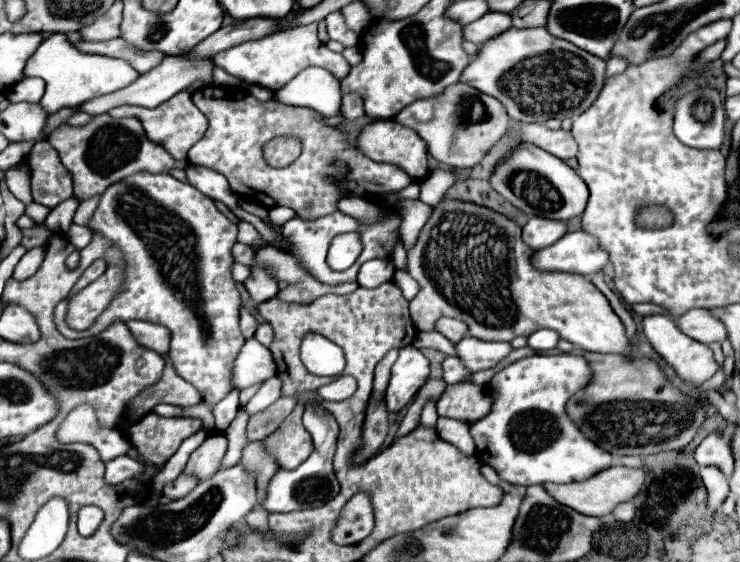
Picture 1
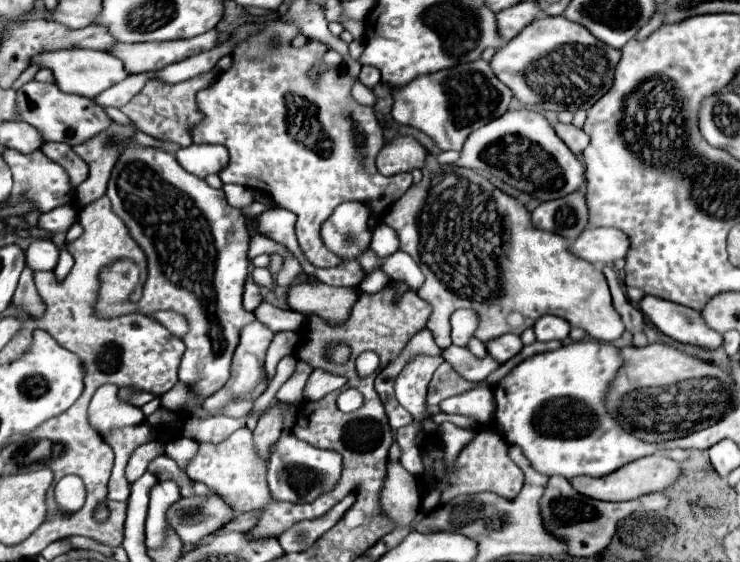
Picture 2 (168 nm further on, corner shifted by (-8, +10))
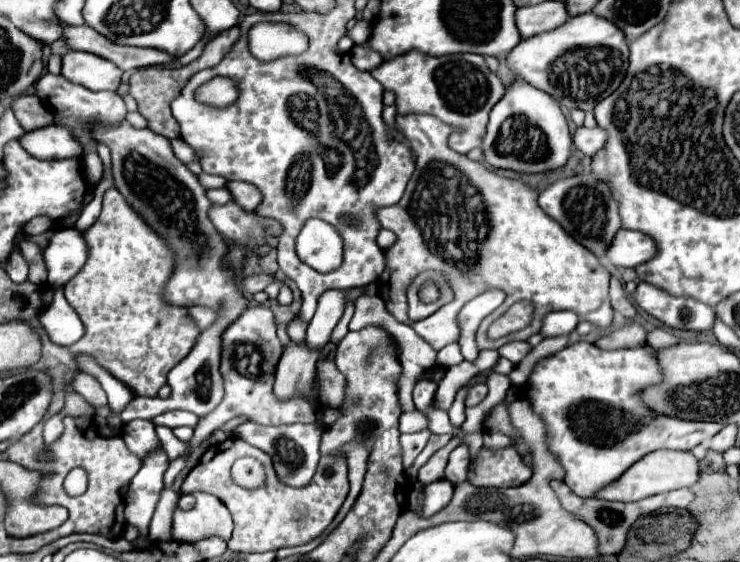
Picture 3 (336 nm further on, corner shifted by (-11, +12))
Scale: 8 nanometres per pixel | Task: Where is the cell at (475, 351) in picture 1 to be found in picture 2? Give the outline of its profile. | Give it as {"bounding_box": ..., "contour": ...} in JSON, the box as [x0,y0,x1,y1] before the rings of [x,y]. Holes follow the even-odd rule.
{"bounding_box":[486,334,522,364],"contour":[[[504,334],[492,342],[486,344],[488,348],[488,354],[498,362],[498,364],[504,364],[506,360],[510,360],[512,356],[516,356],[520,350],[522,350],[522,340],[520,336],[516,334]]]}

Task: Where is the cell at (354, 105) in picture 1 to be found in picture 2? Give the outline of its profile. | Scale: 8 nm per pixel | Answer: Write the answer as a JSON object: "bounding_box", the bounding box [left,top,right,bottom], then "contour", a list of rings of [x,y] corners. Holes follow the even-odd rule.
{"bounding_box":[358,66,380,88],"contour":[[[362,66],[358,80],[360,80],[364,86],[374,88],[374,86],[380,82],[380,70],[376,70],[374,66]]]}

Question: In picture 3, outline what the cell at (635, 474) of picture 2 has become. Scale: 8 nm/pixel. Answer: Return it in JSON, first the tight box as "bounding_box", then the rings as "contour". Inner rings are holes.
{"bounding_box":[595,450,699,502],"contour":[[[655,450],[647,456],[643,456],[643,460],[639,460],[639,464],[633,464],[623,476],[619,476],[619,480],[615,480],[615,484],[601,488],[595,496],[603,498],[603,500],[635,502],[635,500],[643,500],[647,496],[671,492],[677,488],[691,488],[697,482],[697,478],[699,478],[699,462],[695,460],[695,456],[691,452]]]}

